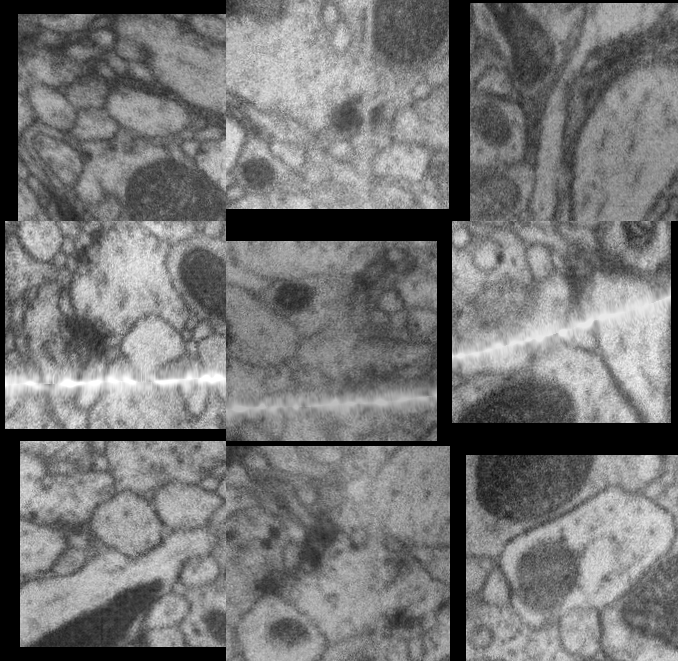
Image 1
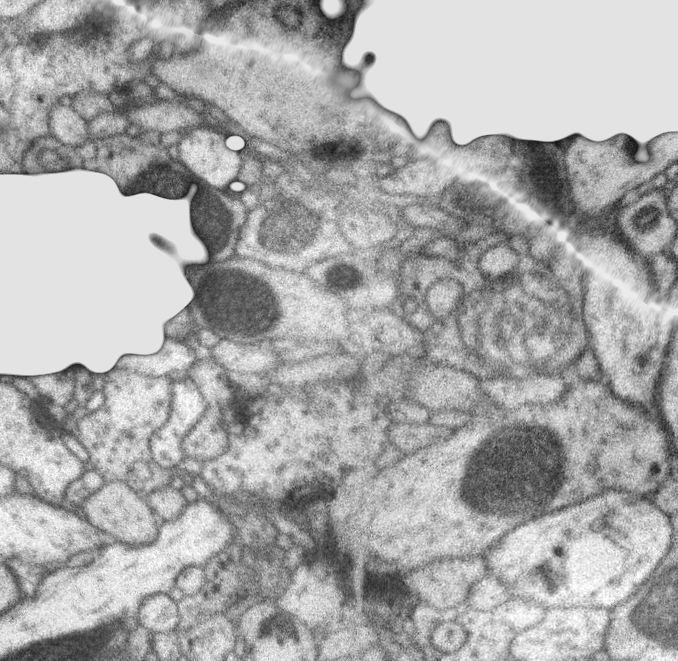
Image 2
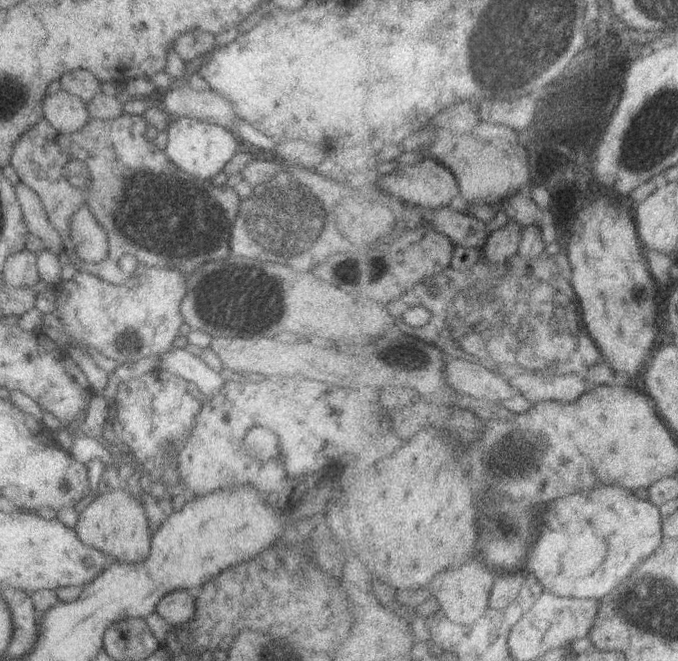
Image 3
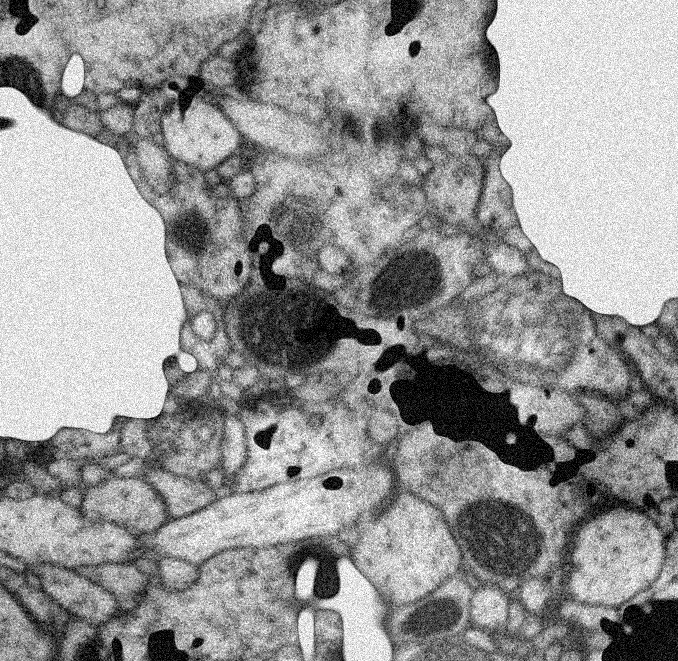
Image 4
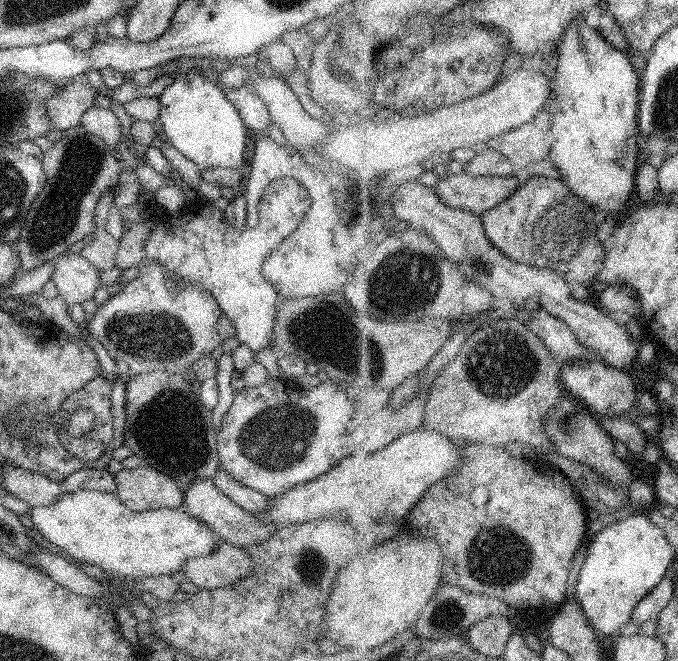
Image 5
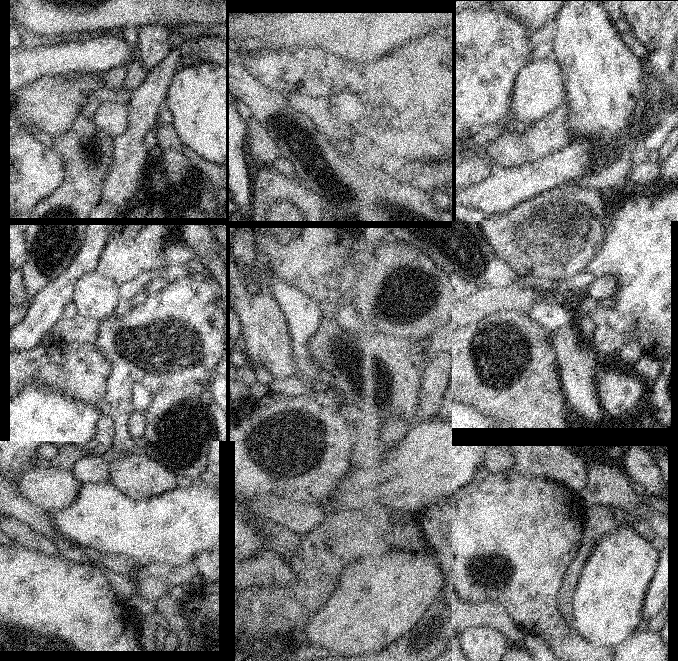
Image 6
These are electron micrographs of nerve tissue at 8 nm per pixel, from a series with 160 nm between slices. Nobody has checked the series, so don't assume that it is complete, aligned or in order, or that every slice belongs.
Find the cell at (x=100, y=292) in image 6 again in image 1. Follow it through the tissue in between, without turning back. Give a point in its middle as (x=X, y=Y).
(x=40, y=235)

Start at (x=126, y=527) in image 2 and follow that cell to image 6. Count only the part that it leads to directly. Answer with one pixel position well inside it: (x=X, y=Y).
(x=139, y=476)

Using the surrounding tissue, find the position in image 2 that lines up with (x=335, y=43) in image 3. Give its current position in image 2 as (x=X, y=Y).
(x=311, y=47)

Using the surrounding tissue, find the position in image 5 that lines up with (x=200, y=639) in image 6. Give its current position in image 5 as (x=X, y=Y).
(x=207, y=650)

